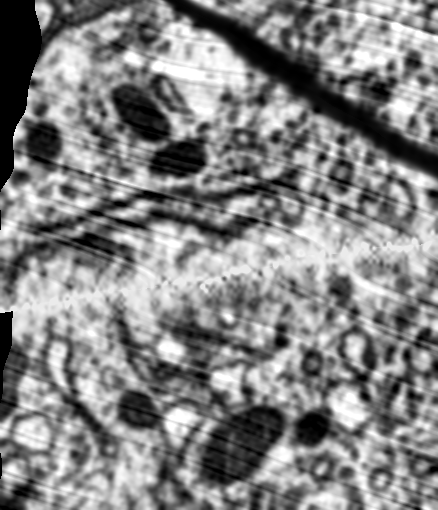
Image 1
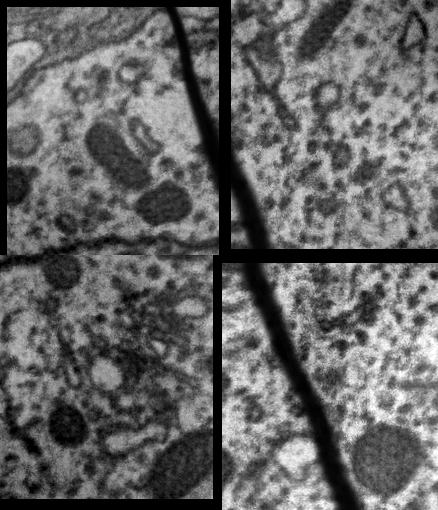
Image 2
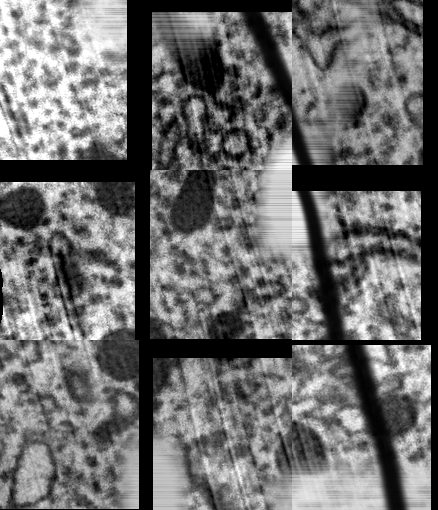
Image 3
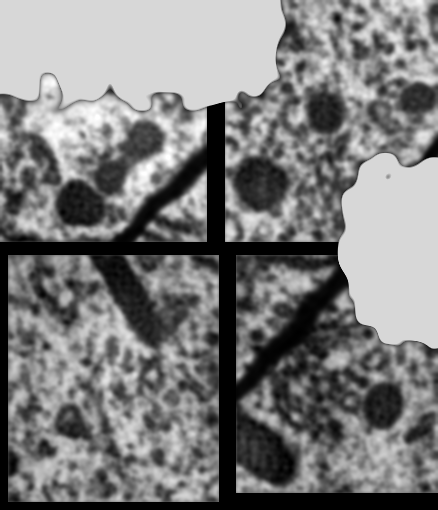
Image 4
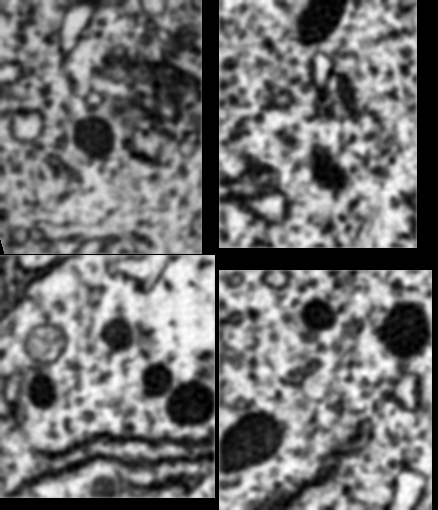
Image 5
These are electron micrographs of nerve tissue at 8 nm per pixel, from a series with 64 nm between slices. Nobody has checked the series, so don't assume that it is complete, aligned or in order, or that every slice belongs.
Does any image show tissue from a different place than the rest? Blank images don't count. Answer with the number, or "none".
none

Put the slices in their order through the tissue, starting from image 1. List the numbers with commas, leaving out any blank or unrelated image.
1, 2, 4, 5, 3

